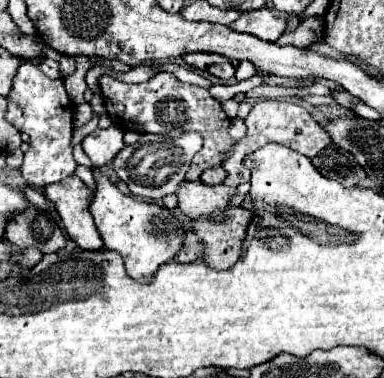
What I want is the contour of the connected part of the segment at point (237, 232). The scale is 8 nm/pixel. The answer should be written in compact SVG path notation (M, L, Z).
M230 207L226 211L226 221L214 223L208 219L194 221L194 233L204 243L204 263L212 269L230 269L242 253L244 233L248 221L252 221L252 211L242 207Z

